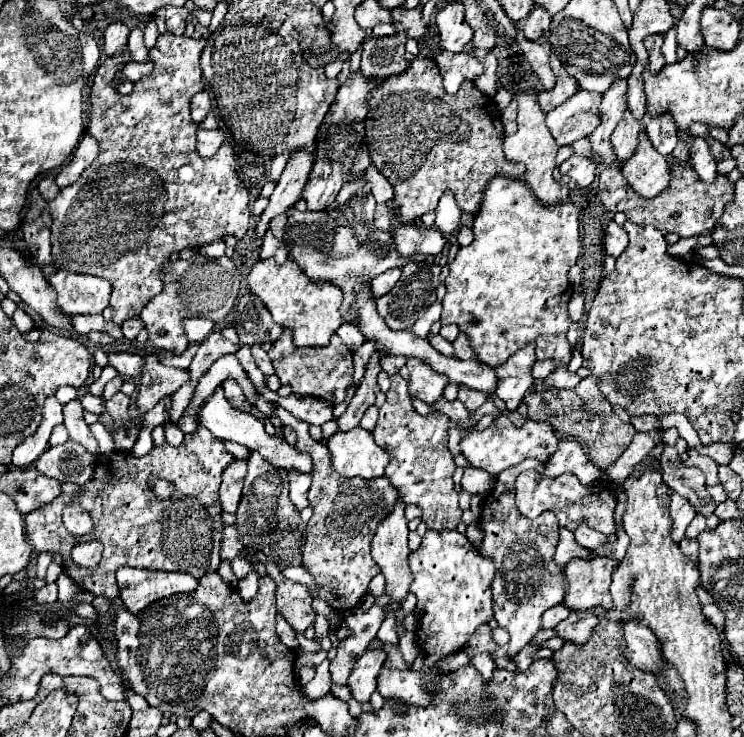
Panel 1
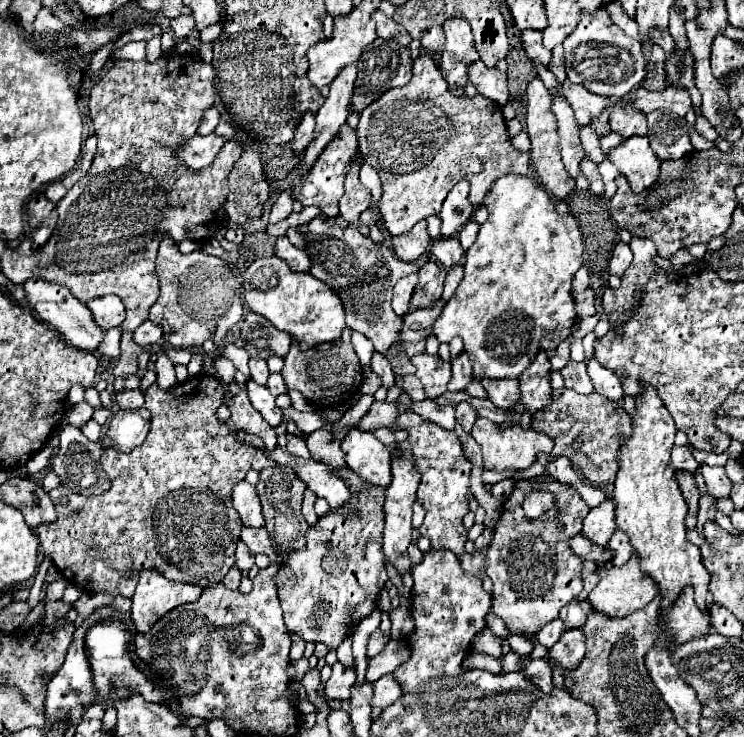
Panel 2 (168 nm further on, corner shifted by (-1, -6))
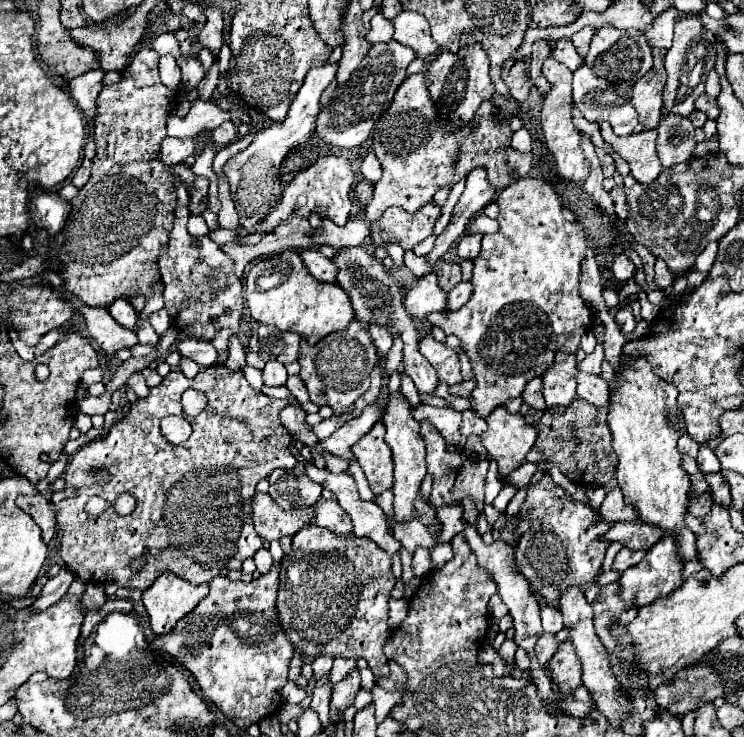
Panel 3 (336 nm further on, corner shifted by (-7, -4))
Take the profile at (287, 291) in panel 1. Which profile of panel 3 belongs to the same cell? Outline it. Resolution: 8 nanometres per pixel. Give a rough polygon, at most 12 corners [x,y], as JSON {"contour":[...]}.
{"contour":[[294,249],[246,275],[258,323],[308,343],[354,319],[338,283],[312,279]]}

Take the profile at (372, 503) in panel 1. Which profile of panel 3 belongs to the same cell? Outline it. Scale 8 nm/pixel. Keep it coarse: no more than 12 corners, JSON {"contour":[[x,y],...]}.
{"contour":[[306,525],[278,617],[304,659],[388,675],[392,559]]}

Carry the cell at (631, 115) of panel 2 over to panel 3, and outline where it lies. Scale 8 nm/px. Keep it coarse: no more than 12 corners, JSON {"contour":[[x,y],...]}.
{"contour":[[652,49],[654,67],[636,81],[632,105],[646,129],[662,115],[664,55]]}

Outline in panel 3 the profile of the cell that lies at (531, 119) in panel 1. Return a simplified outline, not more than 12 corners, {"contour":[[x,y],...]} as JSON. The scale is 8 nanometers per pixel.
{"contour":[[544,61],[550,91],[542,131],[560,179],[580,183],[590,163],[572,125],[572,71]]}

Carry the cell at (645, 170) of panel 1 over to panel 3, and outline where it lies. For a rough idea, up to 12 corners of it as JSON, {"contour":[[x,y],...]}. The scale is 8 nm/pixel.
{"contour":[[602,123],[604,141],[630,165],[630,175],[648,187],[662,173],[656,131],[618,137]]}

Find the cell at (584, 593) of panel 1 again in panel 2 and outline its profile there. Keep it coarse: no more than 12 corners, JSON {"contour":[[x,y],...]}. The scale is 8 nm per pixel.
{"contour":[[638,555],[610,567],[588,595],[608,617],[646,607],[658,585],[640,571]]}

